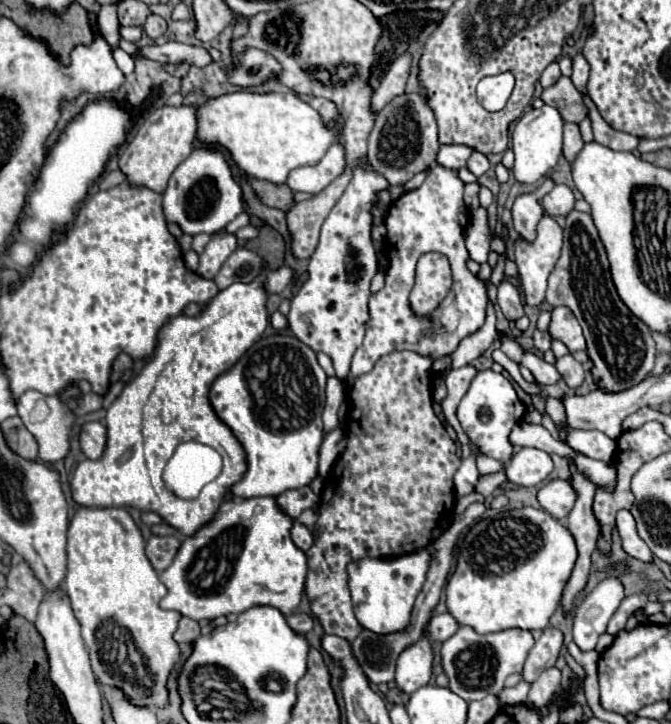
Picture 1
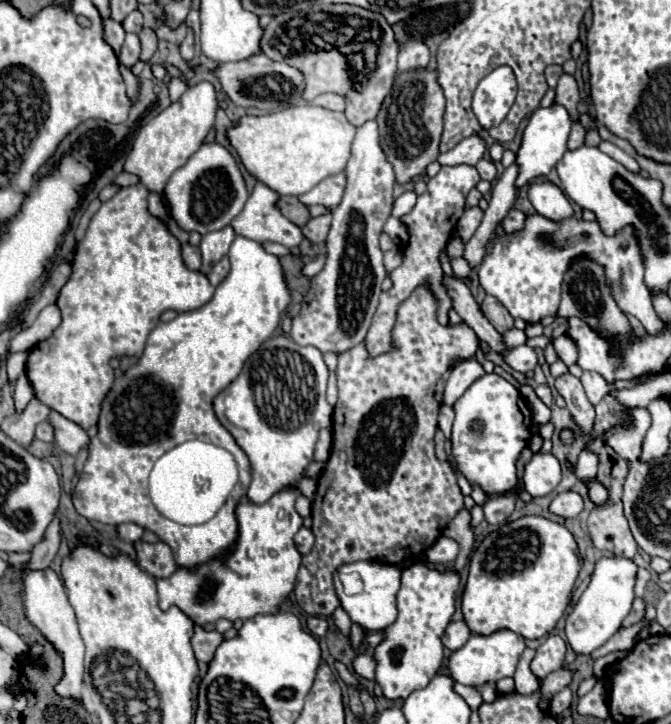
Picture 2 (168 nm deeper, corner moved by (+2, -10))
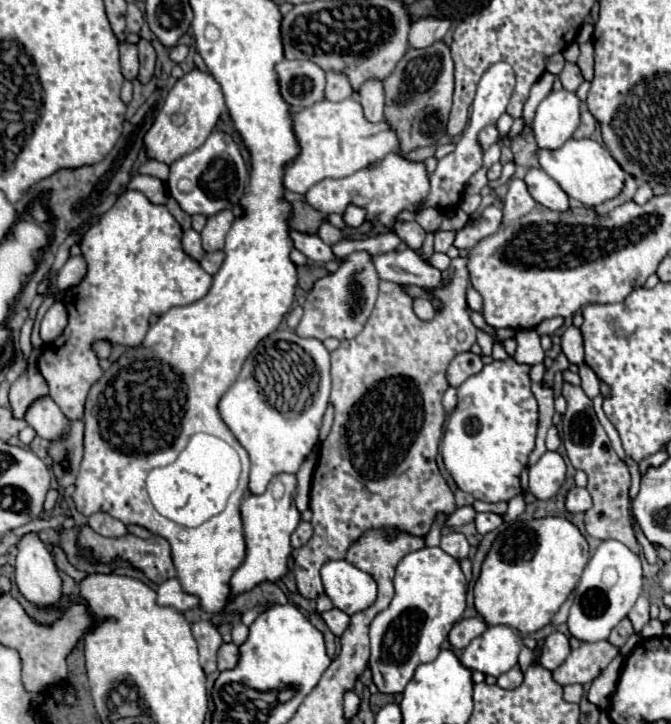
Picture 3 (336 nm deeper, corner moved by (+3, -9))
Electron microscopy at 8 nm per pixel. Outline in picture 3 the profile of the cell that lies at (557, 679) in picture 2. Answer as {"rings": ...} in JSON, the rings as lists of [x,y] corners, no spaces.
{"rings":[[[609,641],[597,643],[581,643],[571,655],[553,671],[553,679],[559,685],[571,683],[591,683],[615,657],[619,649],[613,647]]]}

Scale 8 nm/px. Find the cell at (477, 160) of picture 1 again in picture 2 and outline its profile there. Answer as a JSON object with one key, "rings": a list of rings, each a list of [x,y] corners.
{"rings":[[[480,160],[476,164],[476,168],[478,168],[478,174],[480,174],[482,180],[488,180],[488,182],[494,182],[496,180],[498,170],[496,170],[496,166],[494,166],[492,160]]]}

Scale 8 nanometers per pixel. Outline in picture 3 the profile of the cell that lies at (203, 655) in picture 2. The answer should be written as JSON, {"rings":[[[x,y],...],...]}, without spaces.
{"rings":[[[233,641],[231,643],[223,643],[219,647],[219,651],[217,651],[217,669],[225,671],[225,669],[235,667],[237,655],[239,655],[239,651],[237,651],[237,645]]]}

